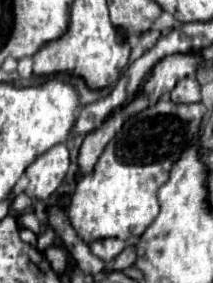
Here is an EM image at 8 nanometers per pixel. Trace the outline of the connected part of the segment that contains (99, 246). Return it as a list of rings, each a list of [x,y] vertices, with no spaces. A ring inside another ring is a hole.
[[[106,238],[106,240],[96,240],[90,244],[90,250],[102,258],[104,262],[110,262],[112,258],[116,258],[122,250],[126,248],[126,242],[124,240],[118,240],[118,238]]]

